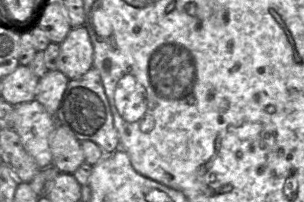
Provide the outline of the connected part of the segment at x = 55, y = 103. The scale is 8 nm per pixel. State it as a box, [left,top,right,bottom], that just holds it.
[35,70,69,116]

